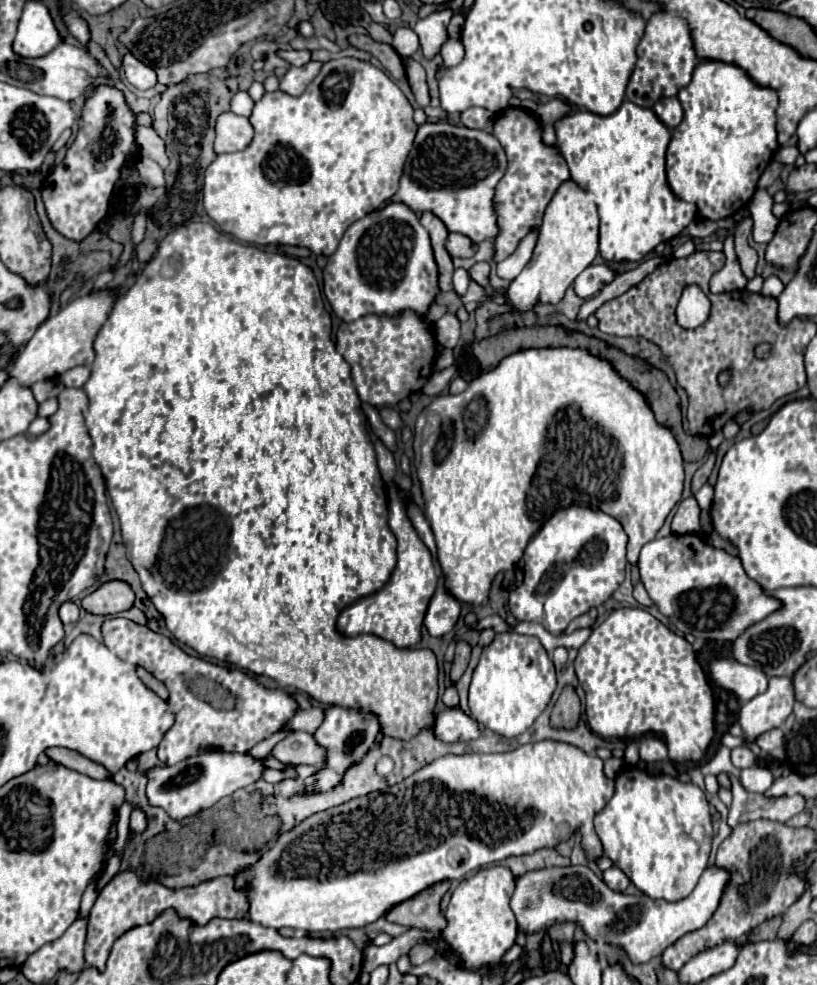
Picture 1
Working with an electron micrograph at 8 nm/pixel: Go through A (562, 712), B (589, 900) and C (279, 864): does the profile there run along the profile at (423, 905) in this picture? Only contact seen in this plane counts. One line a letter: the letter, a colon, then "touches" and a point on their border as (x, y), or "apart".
A: apart
B: apart
C: touches (415, 894)

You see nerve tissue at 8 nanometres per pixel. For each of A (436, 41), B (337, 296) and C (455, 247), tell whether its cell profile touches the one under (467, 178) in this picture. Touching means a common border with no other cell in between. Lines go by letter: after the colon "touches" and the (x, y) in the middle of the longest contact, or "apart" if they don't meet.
A: apart
B: touches (401, 203)
C: touches (464, 235)

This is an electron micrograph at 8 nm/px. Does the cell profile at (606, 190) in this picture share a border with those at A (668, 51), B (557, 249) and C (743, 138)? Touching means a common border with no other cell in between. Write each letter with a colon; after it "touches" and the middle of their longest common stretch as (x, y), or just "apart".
A: touches (637, 104)
B: touches (596, 208)
C: touches (669, 184)

